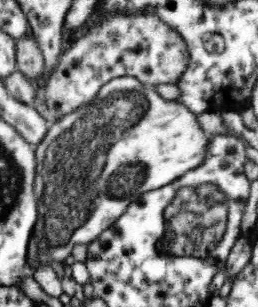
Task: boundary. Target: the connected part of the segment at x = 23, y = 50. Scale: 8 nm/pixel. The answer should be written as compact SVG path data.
M32 32L16 40L16 70L32 82L43 72L43 53Z

